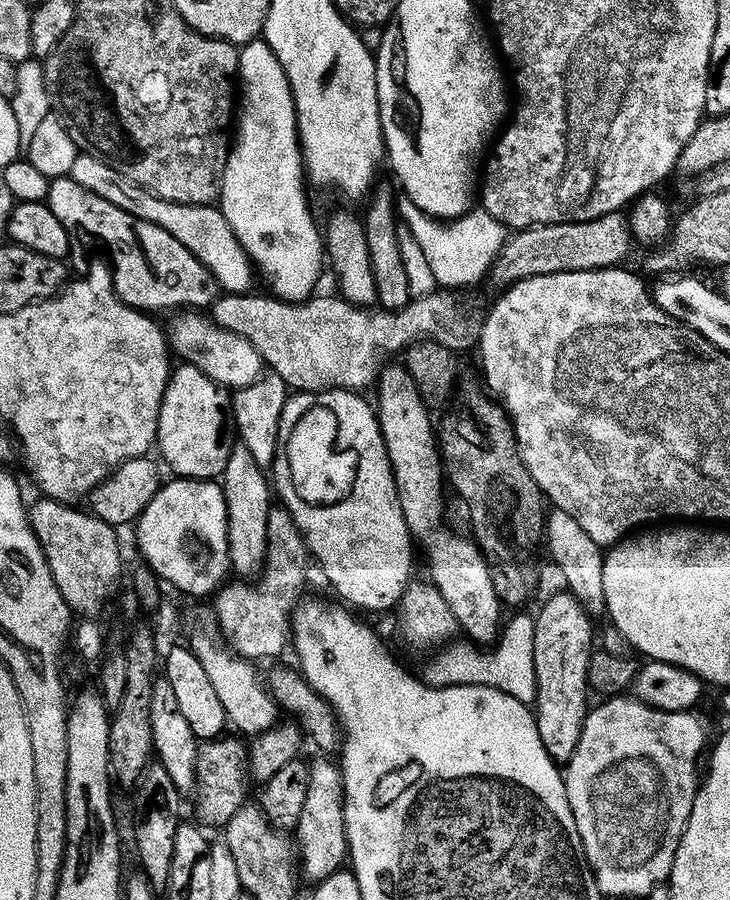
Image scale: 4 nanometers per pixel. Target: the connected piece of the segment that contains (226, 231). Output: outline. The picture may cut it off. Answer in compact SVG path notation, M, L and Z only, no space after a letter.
M80 152L74 158L70 175L74 182L78 182L78 186L86 186L86 190L98 194L98 198L106 198L106 202L114 202L114 206L134 214L134 218L154 222L154 226L162 226L162 230L166 230L166 234L174 234L174 238L178 238L178 242L182 242L182 246L186 246L186 250L190 250L190 254L194 254L194 258L198 258L198 262L202 262L202 266L206 266L206 270L210 270L210 274L215 278L217 285L225 293L253 291L252 283L257 283L258 273L252 259L246 254L242 242L238 242L234 230L230 230L230 222L226 222L226 218L221 214L219 207L207 204L179 204L178 202L170 202L166 198L158 198L150 190L146 190L142 186L130 182L122 174L118 174L118 170L111 168L106 161L91 156L89 152Z

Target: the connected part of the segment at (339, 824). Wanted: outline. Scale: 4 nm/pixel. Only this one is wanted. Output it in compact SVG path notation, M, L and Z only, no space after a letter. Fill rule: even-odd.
M332 758L311 761L308 764L310 786L306 786L306 803L294 829L294 843L298 849L298 868L311 882L330 878L345 867L348 839L344 829L344 787L337 761Z

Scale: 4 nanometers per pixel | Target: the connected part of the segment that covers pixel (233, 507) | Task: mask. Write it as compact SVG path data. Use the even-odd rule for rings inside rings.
M233 443L230 458L226 458L226 470L222 477L222 487L224 489L224 501L226 502L226 514L228 515L228 562L233 573L237 572L237 577L255 577L263 569L264 555L266 554L266 514L268 509L273 507L274 496L270 491L269 481L263 469L254 462L254 457L250 455L250 450L242 443Z

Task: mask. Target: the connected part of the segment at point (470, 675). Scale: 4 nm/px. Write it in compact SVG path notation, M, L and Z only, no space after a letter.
M531 615L516 616L509 624L507 621L491 650L485 650L467 638L453 638L440 645L424 662L421 673L424 683L432 688L485 684L487 688L497 688L518 698L523 704L531 705L536 697L533 622L534 618Z

